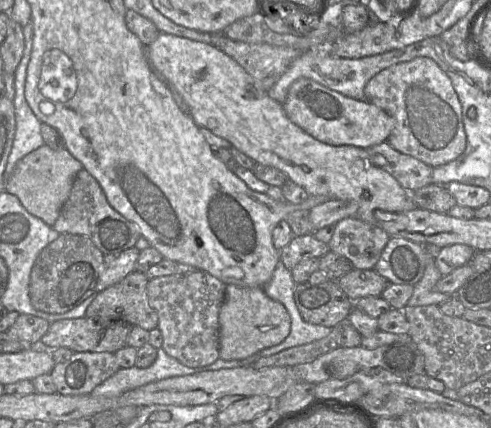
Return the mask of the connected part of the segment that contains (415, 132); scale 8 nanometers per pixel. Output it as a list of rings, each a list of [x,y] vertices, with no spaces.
[[[418,57],[408,62],[392,65],[372,77],[366,84],[365,99],[388,113],[395,120],[395,126],[387,142],[400,153],[412,156],[434,168],[447,164],[466,149],[466,133],[462,118],[462,106],[451,79],[427,57]]]

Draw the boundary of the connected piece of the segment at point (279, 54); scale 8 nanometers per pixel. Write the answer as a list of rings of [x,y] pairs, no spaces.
[[[206,32],[211,33],[211,45],[220,49],[228,56],[233,58],[244,70],[251,75],[258,85],[266,92],[275,85],[280,77],[286,72],[291,63],[307,51],[296,50],[294,48],[271,46],[269,44],[249,44],[241,41],[235,41],[228,38],[223,32]]]

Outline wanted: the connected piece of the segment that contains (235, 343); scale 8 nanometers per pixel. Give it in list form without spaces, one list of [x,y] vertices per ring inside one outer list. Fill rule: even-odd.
[[[226,285],[225,299],[219,312],[219,356],[223,360],[242,360],[286,339],[291,318],[286,308],[270,298],[261,287]]]

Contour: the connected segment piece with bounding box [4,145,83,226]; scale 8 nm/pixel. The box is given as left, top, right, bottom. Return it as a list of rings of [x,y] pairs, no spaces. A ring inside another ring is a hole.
[[[42,145],[17,162],[12,174],[6,179],[4,188],[18,197],[29,213],[53,226],[70,195],[75,177],[82,168],[83,164],[66,148],[53,149]]]

